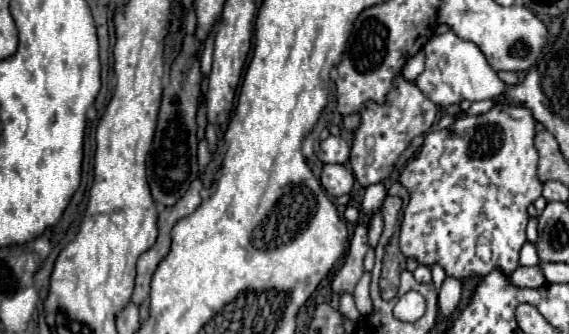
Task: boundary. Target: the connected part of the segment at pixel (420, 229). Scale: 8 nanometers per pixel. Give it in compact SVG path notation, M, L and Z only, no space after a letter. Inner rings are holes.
M494 103L494 107L488 113L482 115L472 115L464 119L456 119L448 129L440 131L430 131L426 133L426 141L420 147L420 151L406 163L406 167L400 171L398 181L410 191L410 203L404 209L404 219L402 219L402 231L400 231L400 249L406 257L416 257L422 265L432 265L438 263L444 267L446 275L456 277L464 281L470 275L486 275L492 269L502 269L506 273L512 273L514 269L520 267L518 263L518 253L526 241L526 223L528 223L528 205L534 203L542 195L542 183L536 175L536 165L538 165L538 153L534 149L534 133L536 133L536 119L530 113L526 105L520 103Z

